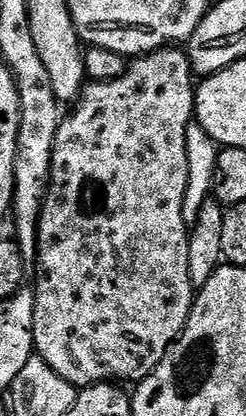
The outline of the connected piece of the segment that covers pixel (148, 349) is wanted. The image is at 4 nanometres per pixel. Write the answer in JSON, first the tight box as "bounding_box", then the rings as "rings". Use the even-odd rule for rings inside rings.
{"bounding_box":[33,48,197,388],"rings":[[[164,48],[154,50],[151,54],[141,54],[130,59],[126,72],[120,78],[114,78],[108,82],[92,81],[90,84],[84,85],[82,94],[79,95],[74,103],[71,115],[64,117],[59,124],[59,131],[55,137],[53,144],[53,152],[51,153],[51,181],[47,187],[47,199],[43,201],[43,211],[39,217],[39,229],[37,231],[37,259],[39,258],[39,283],[33,289],[33,297],[35,300],[35,354],[57,374],[61,376],[73,387],[82,388],[84,386],[98,386],[100,384],[127,384],[123,382],[131,382],[130,384],[138,384],[144,378],[149,377],[157,368],[157,364],[161,364],[161,360],[167,354],[167,349],[178,338],[179,333],[185,328],[185,324],[189,320],[189,312],[191,306],[195,303],[197,293],[196,287],[191,285],[191,277],[189,276],[189,223],[183,215],[183,202],[186,196],[187,180],[189,178],[189,160],[186,154],[186,129],[189,128],[193,121],[195,112],[195,88],[196,83],[191,82],[193,79],[193,71],[191,68],[191,59],[186,53],[183,54],[179,48]]]}

